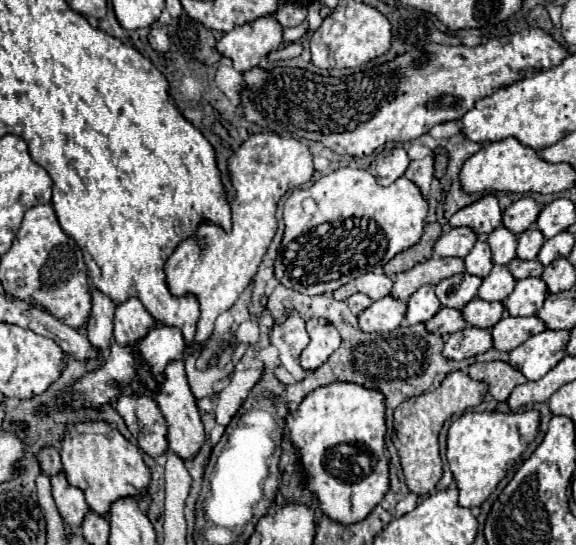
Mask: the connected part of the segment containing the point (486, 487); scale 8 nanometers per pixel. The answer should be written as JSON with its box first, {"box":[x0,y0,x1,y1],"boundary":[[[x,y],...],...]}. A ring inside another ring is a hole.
{"box":[448,410,540,508],"boundary":[[[538,410],[466,412],[448,430],[448,462],[460,490],[460,506],[476,508],[496,490],[500,480],[520,462],[540,426]]]}

